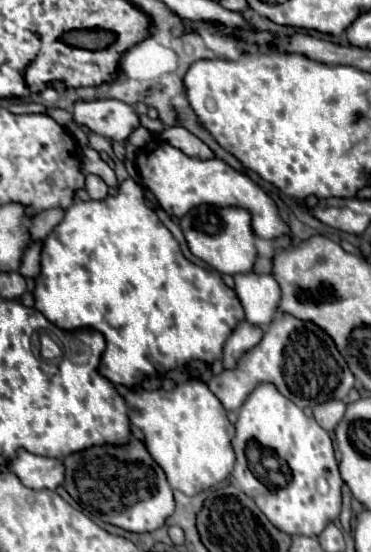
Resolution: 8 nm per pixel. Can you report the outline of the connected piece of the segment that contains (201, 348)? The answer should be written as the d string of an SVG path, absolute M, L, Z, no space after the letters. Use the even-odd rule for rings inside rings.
M125 179L115 197L81 201L65 211L63 221L43 243L35 307L61 329L91 327L101 331L107 349L99 371L115 385L127 387L135 385L143 375L159 373L151 361L171 361L171 369L183 367L193 359L211 365L221 359L227 337L245 319L235 289L223 283L219 271L207 271L183 255L179 241L159 221L155 211L143 203L141 187L133 179Z

